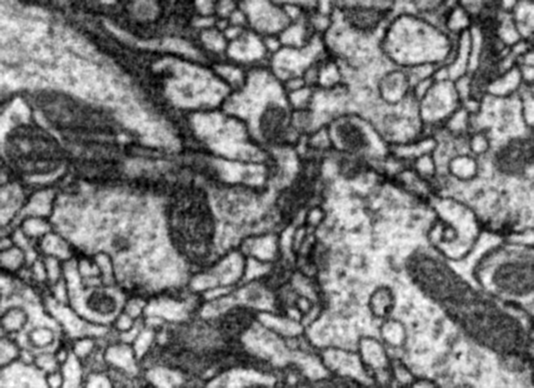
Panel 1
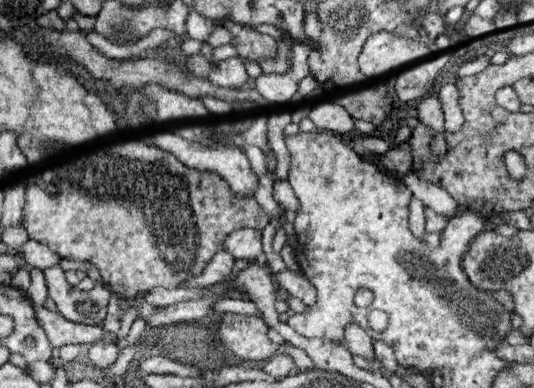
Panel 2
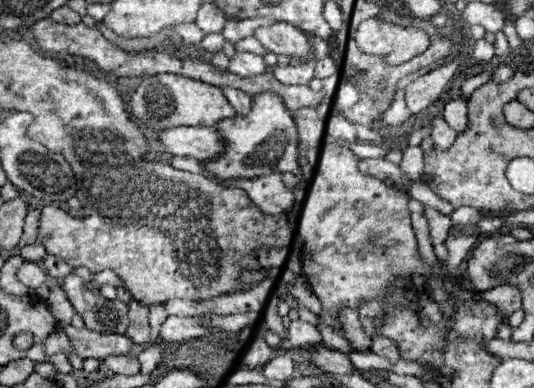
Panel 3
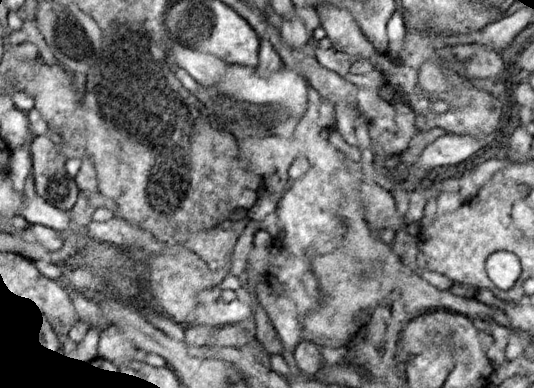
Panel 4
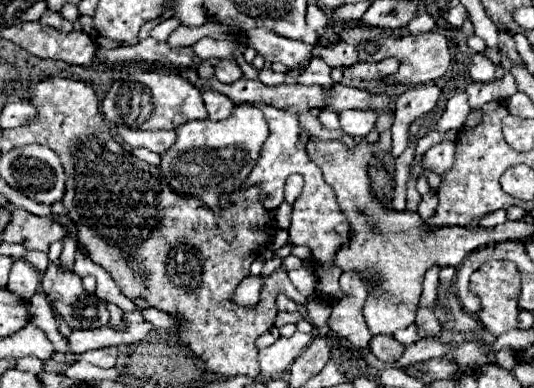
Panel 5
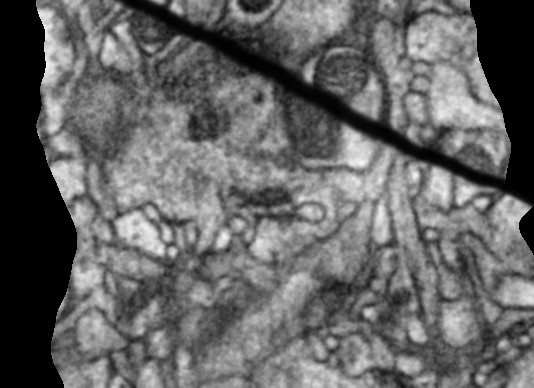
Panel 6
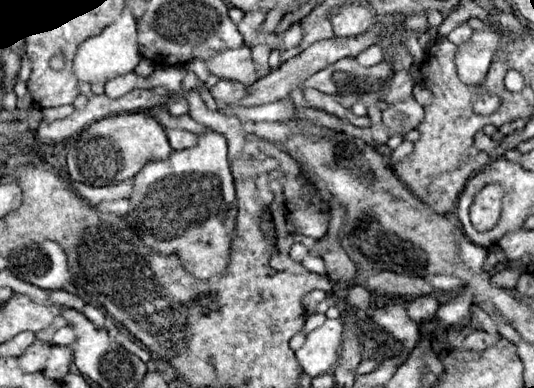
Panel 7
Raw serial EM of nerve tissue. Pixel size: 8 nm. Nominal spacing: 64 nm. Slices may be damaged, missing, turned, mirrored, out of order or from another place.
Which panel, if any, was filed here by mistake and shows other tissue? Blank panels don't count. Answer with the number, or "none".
none

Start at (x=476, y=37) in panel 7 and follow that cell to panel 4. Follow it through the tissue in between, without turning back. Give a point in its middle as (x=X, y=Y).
(x=529, y=225)

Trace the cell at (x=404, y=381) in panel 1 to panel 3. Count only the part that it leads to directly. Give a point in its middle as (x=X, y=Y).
(x=382, y=345)

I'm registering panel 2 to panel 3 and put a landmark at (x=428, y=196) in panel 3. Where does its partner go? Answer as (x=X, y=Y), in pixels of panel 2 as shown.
(x=422, y=188)

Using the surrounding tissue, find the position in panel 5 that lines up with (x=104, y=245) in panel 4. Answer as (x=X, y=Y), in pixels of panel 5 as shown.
(x=153, y=341)

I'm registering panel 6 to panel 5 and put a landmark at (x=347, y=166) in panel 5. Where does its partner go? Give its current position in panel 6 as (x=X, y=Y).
(x=340, y=262)

